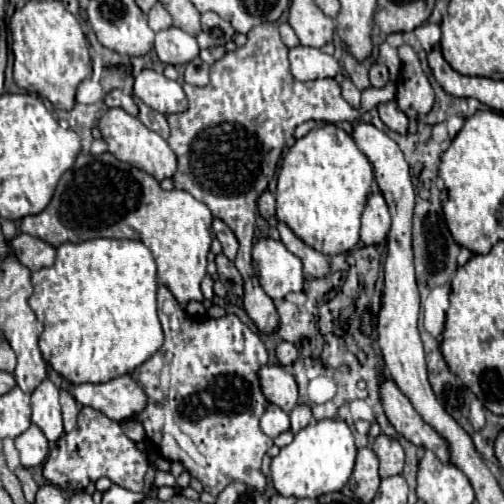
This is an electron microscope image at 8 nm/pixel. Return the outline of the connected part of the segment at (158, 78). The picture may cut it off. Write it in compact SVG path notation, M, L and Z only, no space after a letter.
M143 69L135 75L133 95L163 115L187 109L187 97L181 85L161 73L155 73L153 69Z

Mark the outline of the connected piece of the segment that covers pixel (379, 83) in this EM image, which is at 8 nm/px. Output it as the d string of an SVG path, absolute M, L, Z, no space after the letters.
M375 63L375 65L371 67L371 71L369 71L369 79L371 79L371 85L373 85L373 87L377 87L377 89L385 87L387 81L389 81L389 71L387 71L387 67L381 65L381 63Z

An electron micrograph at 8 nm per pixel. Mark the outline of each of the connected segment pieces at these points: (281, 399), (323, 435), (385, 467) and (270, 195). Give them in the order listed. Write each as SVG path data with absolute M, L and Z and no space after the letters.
M265 365L259 369L259 383L267 401L281 407L285 413L297 405L297 383L281 365Z
M321 419L301 429L293 443L285 445L271 463L273 487L285 497L319 497L325 493L341 491L349 481L355 465L357 447L349 425L341 419Z
M381 433L373 443L373 451L379 459L379 475L383 479L391 475L399 475L403 471L405 453L403 453L403 447L397 443L397 439Z
M267 189L267 191L259 197L257 205L259 205L259 213L261 213L261 217L271 219L271 217L275 215L275 193Z

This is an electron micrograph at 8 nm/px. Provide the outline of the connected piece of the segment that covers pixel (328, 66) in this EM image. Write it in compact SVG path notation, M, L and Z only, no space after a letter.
M297 45L289 49L291 73L297 81L313 81L323 77L335 77L339 73L339 63L333 55L321 53L315 47Z

